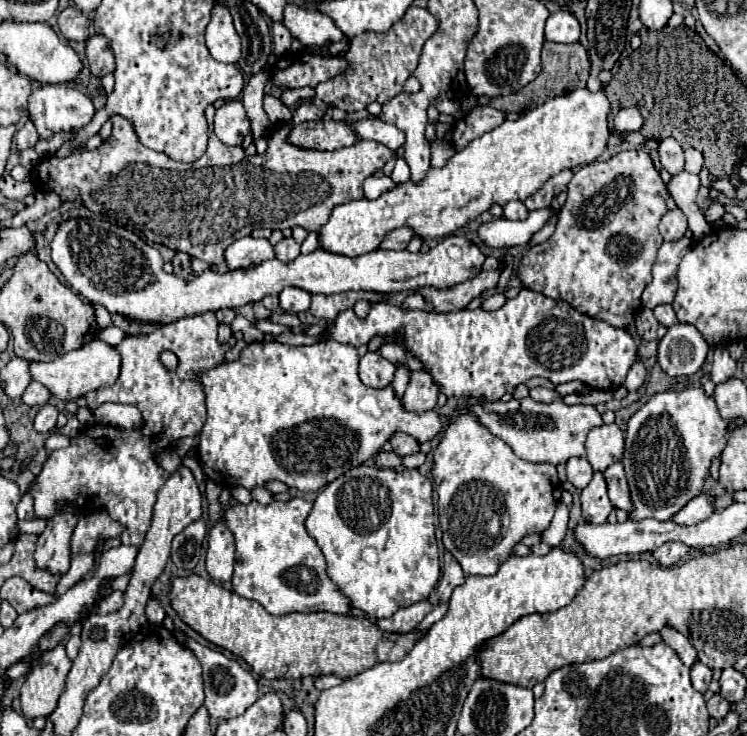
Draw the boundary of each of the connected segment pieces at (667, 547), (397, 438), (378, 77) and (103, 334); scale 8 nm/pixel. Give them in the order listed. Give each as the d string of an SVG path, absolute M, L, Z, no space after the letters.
M667 541L665 545L657 547L653 551L653 557L663 565L663 567L673 567L677 565L685 555L687 555L689 547L683 545L683 543L677 543L677 541Z
M401 431L393 433L391 439L389 439L389 443L391 443L393 451L397 455L401 455L401 457L409 455L409 453L419 453L419 443L411 435L407 435L407 433L401 433Z
M411 5L401 21L397 21L389 31L385 33L373 33L365 31L349 39L349 51L343 55L347 61L347 71L341 75L319 83L315 87L317 99L323 103L329 103L333 107L343 109L345 113L363 111L369 103L385 103L399 95L403 91L405 81L413 75L419 63L419 55L423 49L423 43L437 33L439 21L435 15L431 15L427 9Z
M109 327L109 329L103 329L99 331L99 339L103 339L105 343L109 345L119 345L127 335L119 329L119 327Z

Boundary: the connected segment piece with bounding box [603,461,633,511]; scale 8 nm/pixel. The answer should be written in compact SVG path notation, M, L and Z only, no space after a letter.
M617 461L617 465L611 465L609 469L605 469L603 475L607 481L607 491L609 491L611 503L623 511L633 509L633 505L629 501L629 487L627 487L627 479L625 479L625 471L623 471L621 461Z

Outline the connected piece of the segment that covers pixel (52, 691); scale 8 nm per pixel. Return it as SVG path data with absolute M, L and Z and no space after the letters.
M63 645L41 655L21 687L21 711L25 717L49 717L55 711L59 697L65 691L69 669L71 661L65 655Z

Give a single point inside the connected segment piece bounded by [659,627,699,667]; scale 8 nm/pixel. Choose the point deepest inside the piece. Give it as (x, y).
(679, 643)

